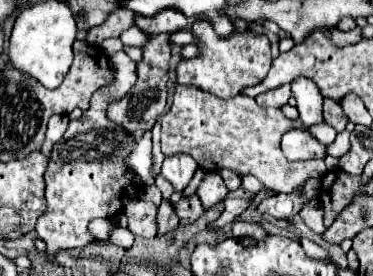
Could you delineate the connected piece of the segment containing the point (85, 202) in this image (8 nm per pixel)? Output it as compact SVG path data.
M121 50L109 58L115 82L101 88L91 98L91 108L83 112L79 120L69 122L63 138L53 146L49 156L49 166L45 170L45 200L47 212L37 220L37 238L47 244L47 260L57 256L61 250L83 248L95 238L89 234L87 226L93 218L111 218L121 214L127 200L139 198L139 190L133 182L133 174L125 168L125 156L135 146L137 138L121 132L117 124L107 118L109 100L125 96L135 84L135 62Z

